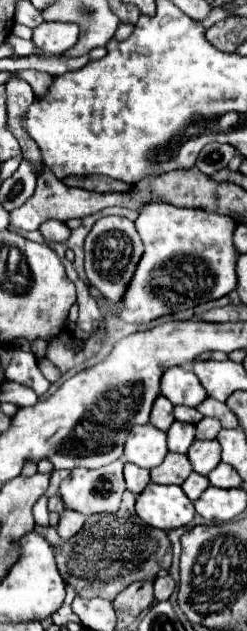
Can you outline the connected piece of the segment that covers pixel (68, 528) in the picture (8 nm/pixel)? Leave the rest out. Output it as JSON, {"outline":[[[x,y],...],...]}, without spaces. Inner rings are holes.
{"outline":[[[64,510],[60,514],[60,524],[58,524],[58,534],[62,540],[72,538],[74,534],[78,534],[78,530],[84,526],[84,516],[74,512],[74,510]]]}

